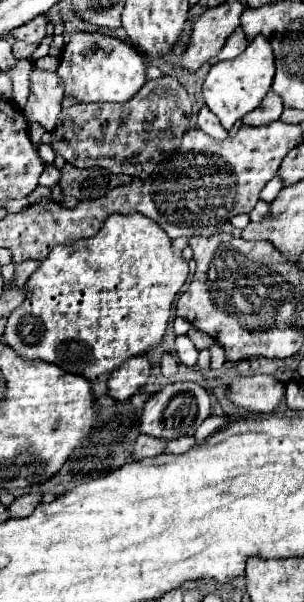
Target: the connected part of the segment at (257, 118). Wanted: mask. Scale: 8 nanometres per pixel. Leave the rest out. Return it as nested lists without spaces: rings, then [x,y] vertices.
[[[270,91],[262,105],[258,109],[254,109],[254,113],[248,113],[242,123],[244,125],[252,125],[252,127],[258,127],[258,125],[266,125],[266,123],[272,123],[272,121],[278,121],[280,115],[284,111],[284,105],[282,105],[282,99],[280,95],[276,95],[274,91]]]

